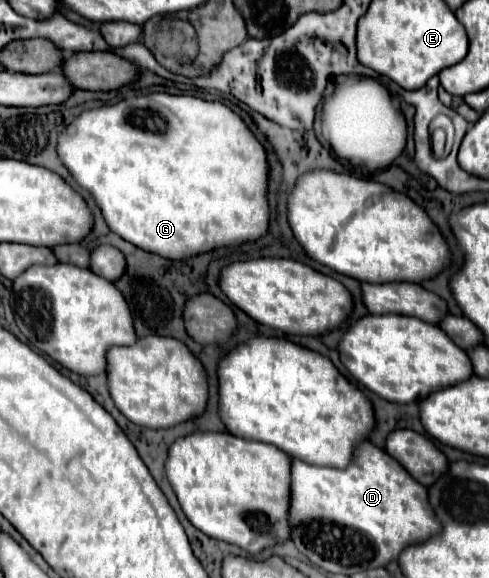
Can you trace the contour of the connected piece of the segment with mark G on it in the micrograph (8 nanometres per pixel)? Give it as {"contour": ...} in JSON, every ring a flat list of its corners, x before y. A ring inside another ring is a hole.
{"contour":[[154,92,126,98,112,106,84,110,64,126,56,144,60,162,92,194,114,234,142,250,174,260,186,258,186,254,256,240,268,228,268,164,262,144,230,108,212,102,198,110,198,100,194,96],[204,118,210,118,208,126]]}

